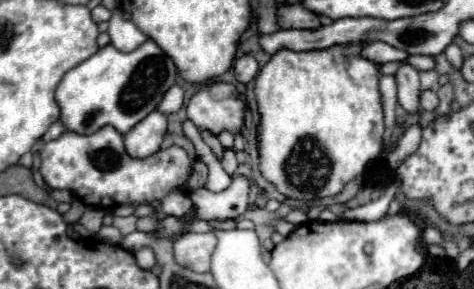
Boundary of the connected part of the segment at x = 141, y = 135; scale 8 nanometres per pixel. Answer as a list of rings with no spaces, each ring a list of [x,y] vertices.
[[[152,111],[148,117],[144,117],[128,135],[124,135],[124,147],[128,155],[134,159],[148,157],[160,149],[160,143],[166,135],[166,115]]]

